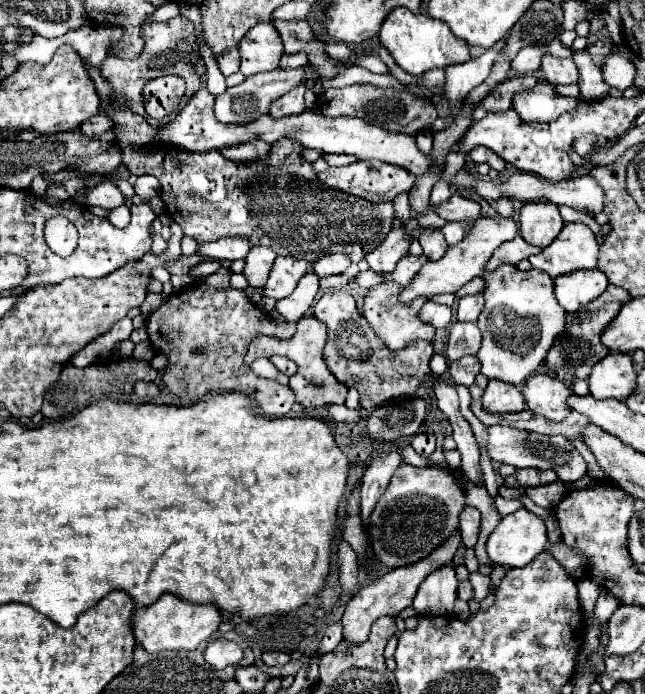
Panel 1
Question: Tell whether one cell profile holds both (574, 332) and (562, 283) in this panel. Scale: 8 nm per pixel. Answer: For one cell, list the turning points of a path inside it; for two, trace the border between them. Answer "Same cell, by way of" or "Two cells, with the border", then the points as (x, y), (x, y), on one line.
Two cells, with the border (566, 312), (578, 312), (583, 306), (590, 304), (591, 300), (601, 296), (610, 283)

